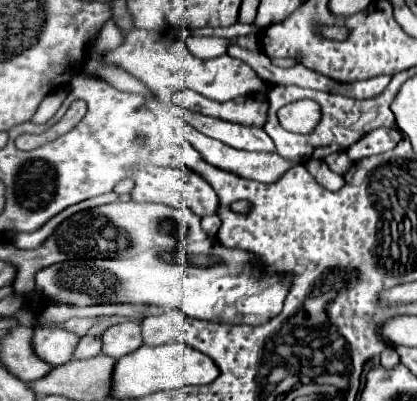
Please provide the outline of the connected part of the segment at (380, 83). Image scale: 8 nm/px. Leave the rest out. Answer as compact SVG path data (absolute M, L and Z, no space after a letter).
M373 76L369 80L359 80L357 82L357 98L365 100L365 98L373 98L377 94L381 94L389 84L389 76Z

